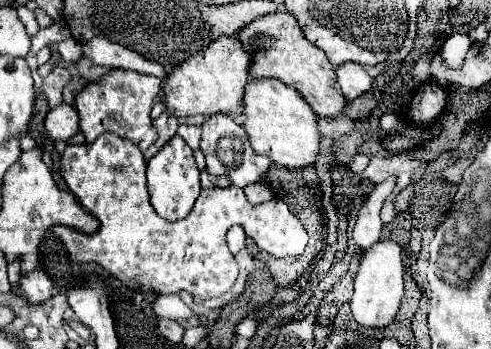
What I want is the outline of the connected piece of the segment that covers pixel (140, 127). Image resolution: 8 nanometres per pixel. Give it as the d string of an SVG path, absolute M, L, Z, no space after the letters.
M112 70L98 82L88 84L76 96L76 110L80 116L80 130L86 136L86 142L94 142L104 132L114 132L120 138L132 140L140 150L150 148L158 134L150 118L154 100L160 94L160 78L138 74L132 70Z

